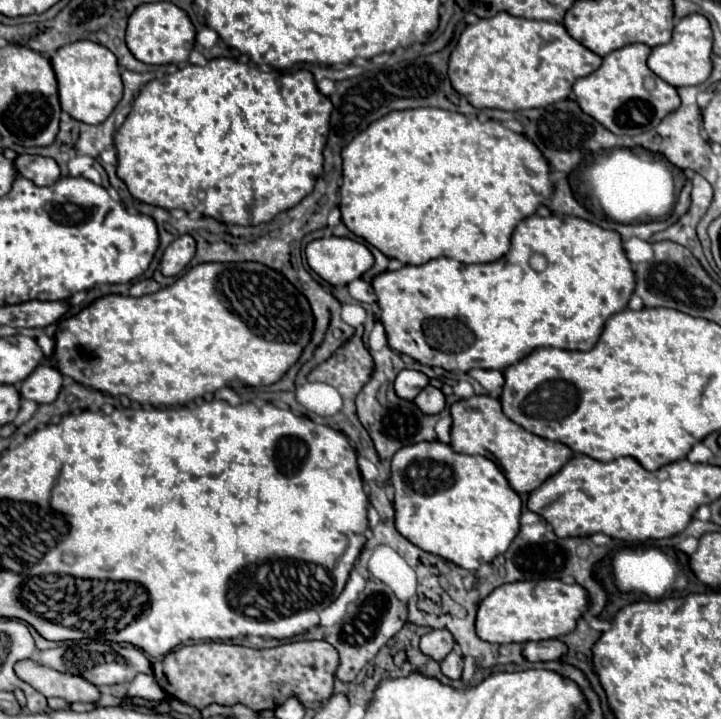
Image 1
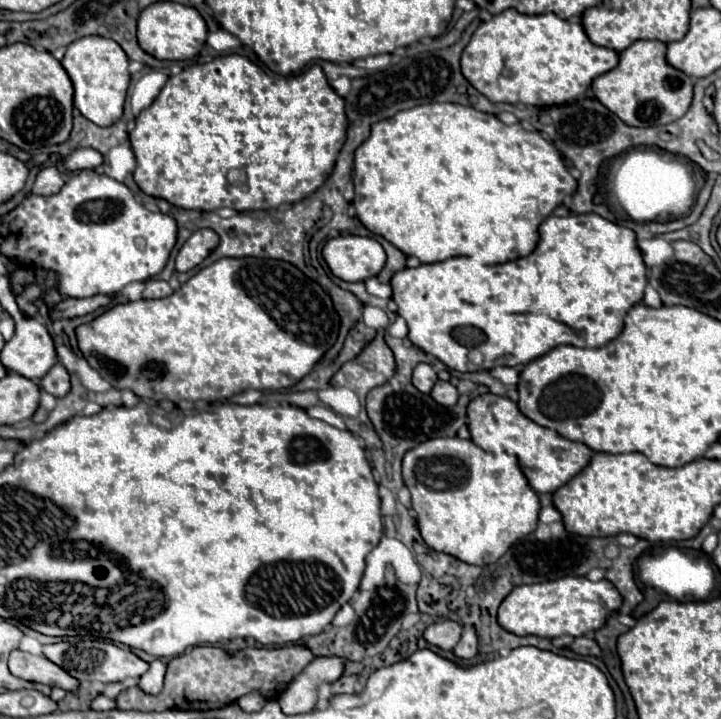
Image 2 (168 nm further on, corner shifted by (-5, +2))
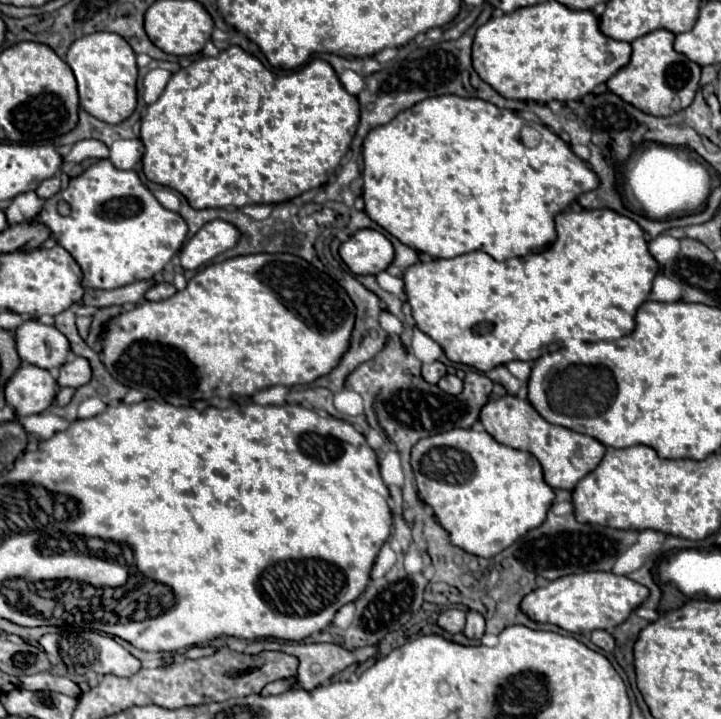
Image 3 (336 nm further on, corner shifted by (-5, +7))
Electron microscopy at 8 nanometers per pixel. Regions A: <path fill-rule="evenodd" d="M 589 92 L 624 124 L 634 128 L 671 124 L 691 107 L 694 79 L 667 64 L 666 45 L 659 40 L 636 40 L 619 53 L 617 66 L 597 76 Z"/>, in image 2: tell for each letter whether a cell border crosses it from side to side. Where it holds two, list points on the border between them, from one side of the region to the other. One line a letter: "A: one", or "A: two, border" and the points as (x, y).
A: one

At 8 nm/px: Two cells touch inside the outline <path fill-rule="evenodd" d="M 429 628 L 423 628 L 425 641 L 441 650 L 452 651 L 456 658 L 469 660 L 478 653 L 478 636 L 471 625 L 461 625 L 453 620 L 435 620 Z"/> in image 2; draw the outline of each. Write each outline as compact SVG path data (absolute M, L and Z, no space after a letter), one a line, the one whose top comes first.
M435 620L429 628L423 628L422 636L425 641L441 650L452 651L461 638L464 625L453 620Z
M464 625L461 638L452 652L456 658L460 658L461 660L474 658L478 653L478 636L476 635L474 627L471 625Z

